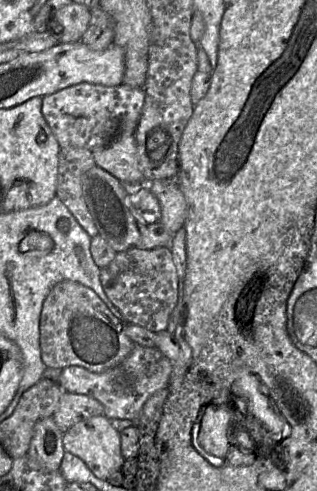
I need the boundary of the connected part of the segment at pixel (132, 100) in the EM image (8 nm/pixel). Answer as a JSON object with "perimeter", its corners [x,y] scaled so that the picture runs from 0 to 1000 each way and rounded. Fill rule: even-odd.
{"perimeter":[[[259,167],[136,196],[132,230],[192,299],[297,303],[347,289],[385,257],[426,265],[454,204],[454,179]]]}

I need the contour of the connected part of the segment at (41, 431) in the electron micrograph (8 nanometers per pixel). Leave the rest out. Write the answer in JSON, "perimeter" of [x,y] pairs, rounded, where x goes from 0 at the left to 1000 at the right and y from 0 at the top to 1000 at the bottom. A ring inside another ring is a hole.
{"perimeter":[[[164,847],[123,855],[82,927],[148,957],[186,957],[205,923],[199,888],[202,878],[180,868]]]}

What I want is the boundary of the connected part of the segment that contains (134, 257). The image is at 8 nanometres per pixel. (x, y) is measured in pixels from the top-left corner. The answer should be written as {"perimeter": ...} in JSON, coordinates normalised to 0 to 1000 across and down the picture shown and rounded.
{"perimeter":[[[435,499],[366,513],[356,530],[315,546],[315,574],[341,609],[404,656],[502,676],[527,670],[562,609],[562,560],[533,501],[473,507]]]}

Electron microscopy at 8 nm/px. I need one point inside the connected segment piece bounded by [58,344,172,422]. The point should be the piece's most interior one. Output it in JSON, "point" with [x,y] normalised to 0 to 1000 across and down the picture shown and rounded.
{"point":[388,792]}

